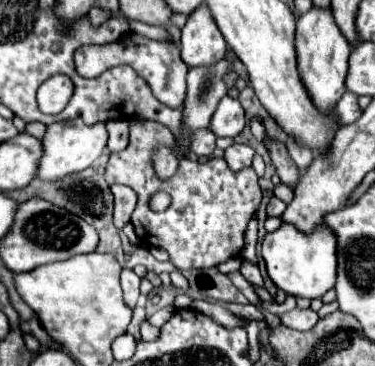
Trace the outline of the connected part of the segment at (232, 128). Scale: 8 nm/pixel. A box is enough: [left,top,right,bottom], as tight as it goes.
[212,96,246,136]

